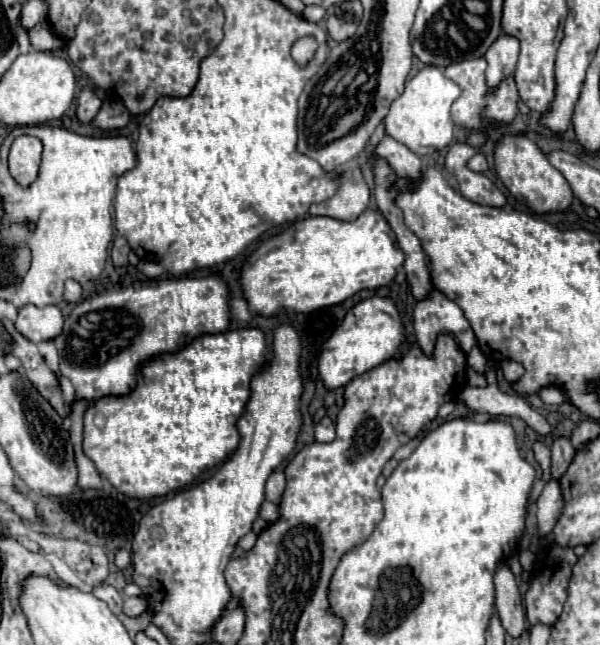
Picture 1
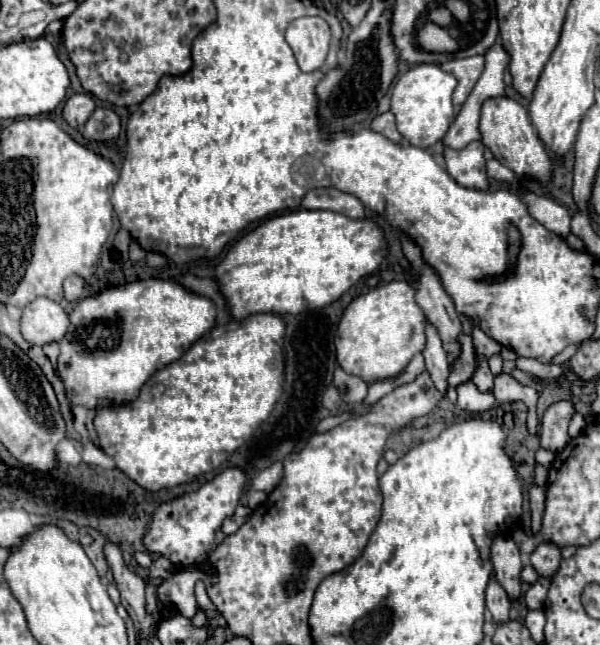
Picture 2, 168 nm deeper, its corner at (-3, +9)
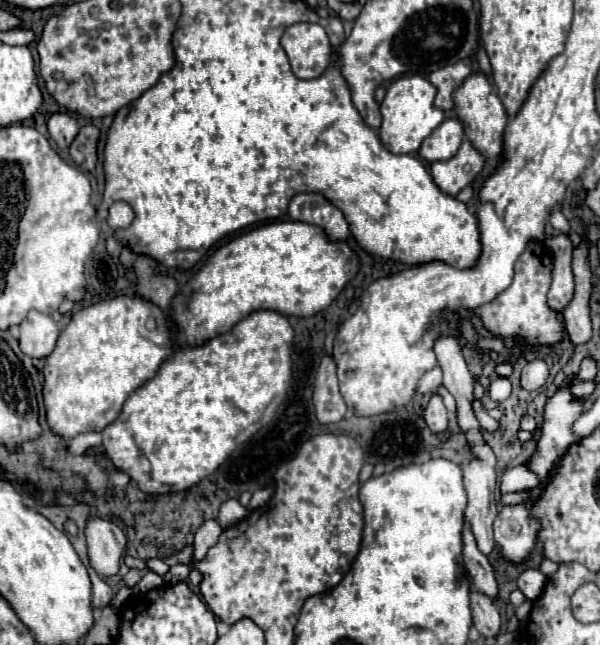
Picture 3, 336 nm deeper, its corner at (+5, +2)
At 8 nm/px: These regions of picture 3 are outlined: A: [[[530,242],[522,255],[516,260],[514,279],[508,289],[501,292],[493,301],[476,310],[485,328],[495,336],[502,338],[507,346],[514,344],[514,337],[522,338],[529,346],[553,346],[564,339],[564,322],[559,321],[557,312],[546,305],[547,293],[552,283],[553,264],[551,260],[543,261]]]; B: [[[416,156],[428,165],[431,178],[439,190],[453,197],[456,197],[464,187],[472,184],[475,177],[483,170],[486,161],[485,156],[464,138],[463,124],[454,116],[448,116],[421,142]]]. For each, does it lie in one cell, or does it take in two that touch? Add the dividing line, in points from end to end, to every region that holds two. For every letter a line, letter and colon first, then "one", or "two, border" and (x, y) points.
A: one
B: two, border (464, 138), (452, 156), (444, 160), (435, 160), (428, 165)

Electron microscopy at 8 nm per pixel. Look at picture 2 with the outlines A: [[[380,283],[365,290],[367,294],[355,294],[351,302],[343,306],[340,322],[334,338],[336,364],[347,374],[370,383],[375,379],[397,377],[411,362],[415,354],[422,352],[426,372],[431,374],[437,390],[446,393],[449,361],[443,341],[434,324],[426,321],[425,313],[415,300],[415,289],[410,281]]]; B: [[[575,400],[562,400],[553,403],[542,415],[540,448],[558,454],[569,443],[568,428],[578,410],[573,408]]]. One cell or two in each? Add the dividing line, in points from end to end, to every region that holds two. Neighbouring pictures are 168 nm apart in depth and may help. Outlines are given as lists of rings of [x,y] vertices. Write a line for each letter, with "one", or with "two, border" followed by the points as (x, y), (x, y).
A: two, border (426, 321), (424, 325), (425, 345), (422, 351)
B: one

